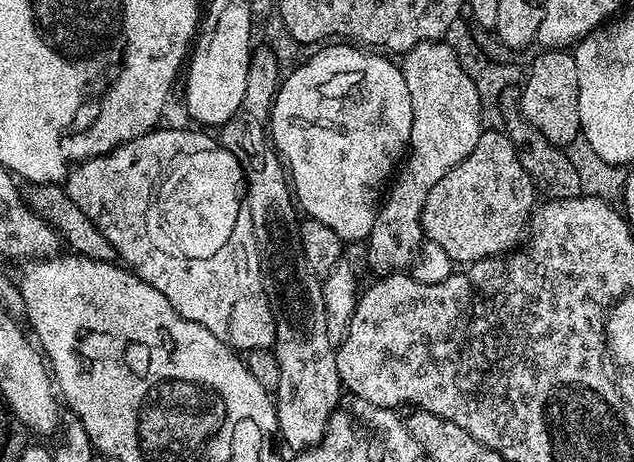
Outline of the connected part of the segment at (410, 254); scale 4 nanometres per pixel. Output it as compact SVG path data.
M424 40L422 44L417 44L411 51L404 53L399 67L403 78L407 82L407 90L411 94L413 102L413 138L411 141L411 151L396 177L397 185L389 192L389 201L380 205L377 213L377 220L373 223L373 228L367 237L364 245L365 256L369 259L369 268L377 274L397 274L408 269L417 257L417 252L423 243L423 233L421 231L421 211L427 202L427 194L443 178L443 174L450 168L459 166L459 162L466 160L475 150L479 142L483 125L481 125L481 106L483 99L480 91L477 90L475 82L469 77L469 71L465 64L455 53L453 46L441 40Z

